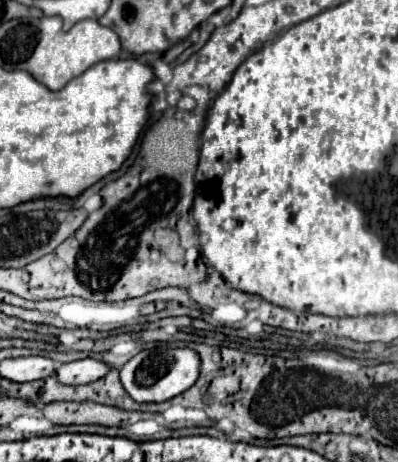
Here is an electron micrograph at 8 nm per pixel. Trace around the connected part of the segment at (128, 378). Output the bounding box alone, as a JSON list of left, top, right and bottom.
[120,347,200,403]

